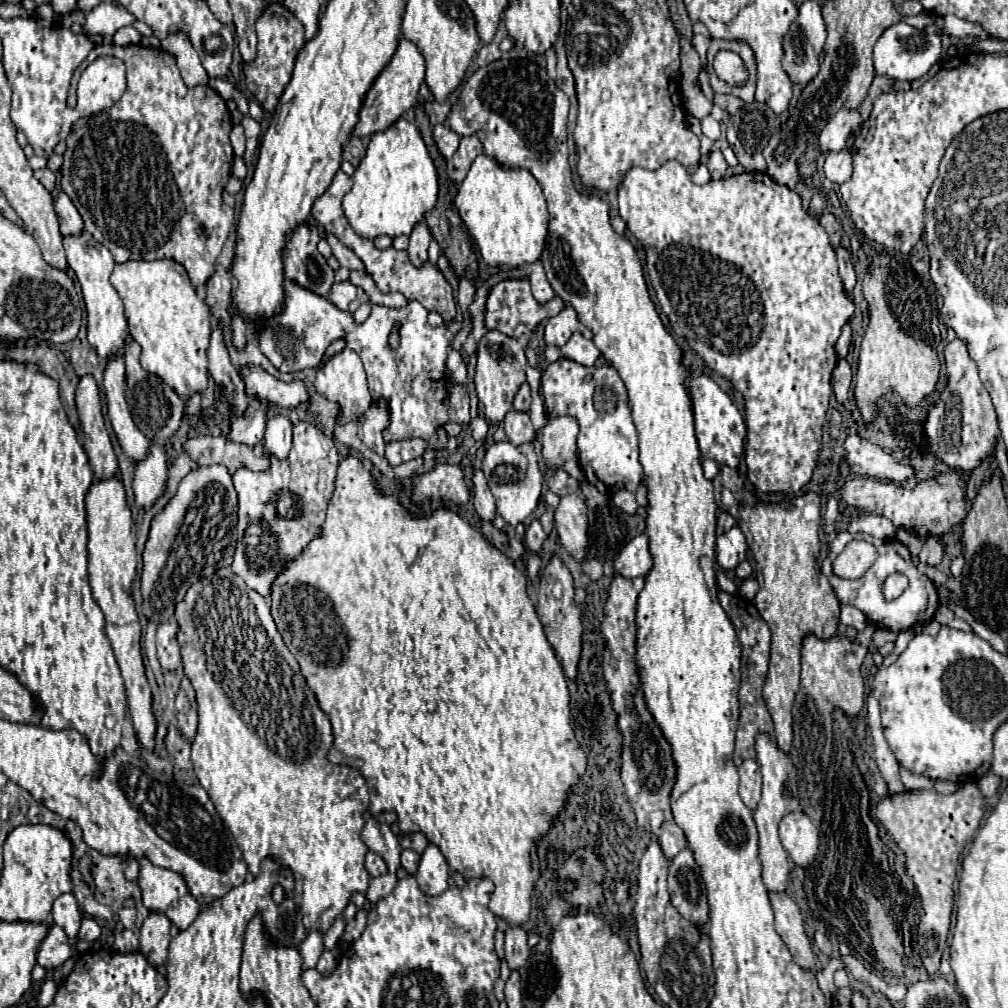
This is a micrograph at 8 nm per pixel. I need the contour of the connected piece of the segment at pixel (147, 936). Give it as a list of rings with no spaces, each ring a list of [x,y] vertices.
[[[150,913],[140,927],[140,949],[142,955],[146,955],[146,961],[152,967],[160,967],[168,959],[168,945],[170,945],[170,927],[172,923],[160,915],[160,913]]]

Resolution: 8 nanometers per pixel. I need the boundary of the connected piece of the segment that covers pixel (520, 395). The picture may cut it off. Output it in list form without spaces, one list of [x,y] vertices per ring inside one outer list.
[[[524,383],[514,397],[514,411],[530,411],[530,385]]]

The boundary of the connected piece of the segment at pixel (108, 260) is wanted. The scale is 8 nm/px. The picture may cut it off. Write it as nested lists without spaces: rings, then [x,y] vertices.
[[[86,231],[80,237],[64,237],[64,249],[68,257],[70,269],[76,273],[76,279],[82,287],[82,297],[86,303],[88,311],[88,323],[86,323],[86,333],[88,333],[88,345],[98,353],[98,357],[106,363],[114,359],[114,355],[122,355],[126,347],[126,317],[124,317],[124,303],[118,297],[116,289],[110,285],[110,275],[114,269],[114,257],[110,251],[96,243],[92,235]]]

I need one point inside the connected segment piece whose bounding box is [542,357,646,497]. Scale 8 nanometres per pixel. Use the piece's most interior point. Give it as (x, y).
(607, 445)

